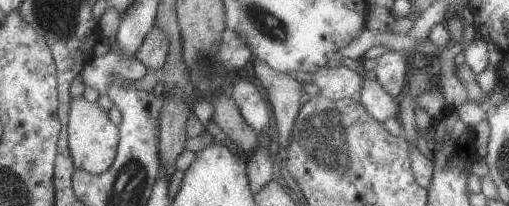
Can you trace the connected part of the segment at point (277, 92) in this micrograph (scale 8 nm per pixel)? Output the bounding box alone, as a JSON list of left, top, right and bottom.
[253,58,303,150]

